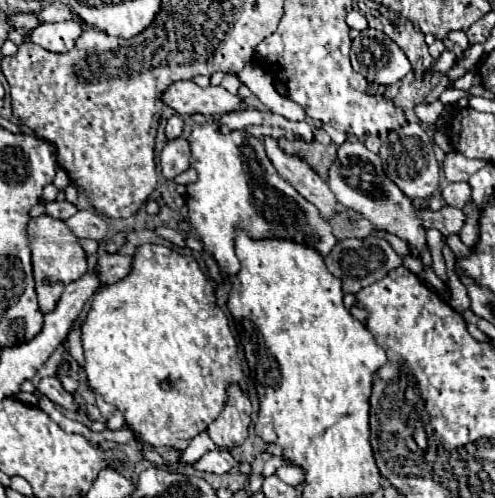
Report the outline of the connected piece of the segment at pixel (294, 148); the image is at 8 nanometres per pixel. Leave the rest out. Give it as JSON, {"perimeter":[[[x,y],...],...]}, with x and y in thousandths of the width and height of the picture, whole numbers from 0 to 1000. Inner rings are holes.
{"perimeter":[[[562,279],[562,295],[578,303],[582,311],[602,311],[606,319],[618,319],[626,335],[651,355],[663,355],[663,335],[679,319],[679,291],[651,291],[642,283],[614,287],[614,283],[582,283],[582,279]]]}

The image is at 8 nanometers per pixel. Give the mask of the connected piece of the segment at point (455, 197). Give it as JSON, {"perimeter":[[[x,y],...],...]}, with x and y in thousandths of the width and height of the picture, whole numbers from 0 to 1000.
{"perimeter":[[[929,363],[929,367],[909,367],[909,371],[901,371],[901,376],[893,380],[897,404],[901,404],[909,416],[925,416],[925,420],[937,420],[937,412],[941,412],[945,400],[949,400],[949,388],[954,388],[954,380],[949,380],[949,371],[937,367],[937,363]]]}

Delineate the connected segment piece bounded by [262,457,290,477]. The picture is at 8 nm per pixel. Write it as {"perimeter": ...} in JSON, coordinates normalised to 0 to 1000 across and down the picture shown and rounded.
{"perimeter":[[[545,918],[541,926],[537,926],[537,934],[533,934],[533,942],[529,942],[529,958],[545,958],[562,938],[570,938],[570,934],[586,934],[578,922],[570,922],[570,918]]]}

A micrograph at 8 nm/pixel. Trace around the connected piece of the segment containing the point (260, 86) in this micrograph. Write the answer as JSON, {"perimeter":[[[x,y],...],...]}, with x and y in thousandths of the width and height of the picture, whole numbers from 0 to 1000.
{"perimeter":[[[501,127],[485,147],[481,155],[489,159],[489,167],[525,199],[529,211],[537,211],[545,223],[586,239],[586,243],[614,243],[618,239],[618,227],[614,219],[586,203],[582,195],[570,195],[558,175],[554,175],[554,159],[545,147],[537,147],[525,131],[517,127]]]}

